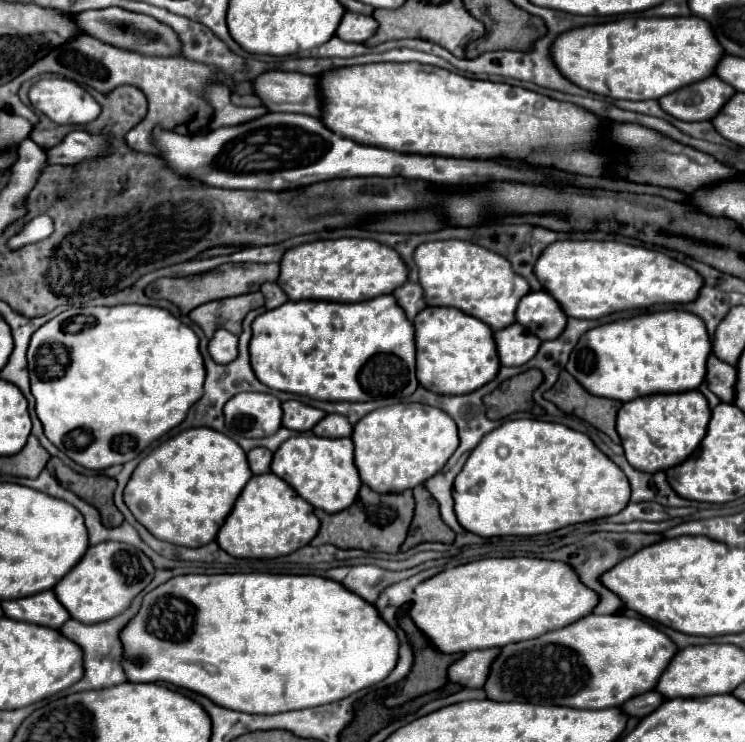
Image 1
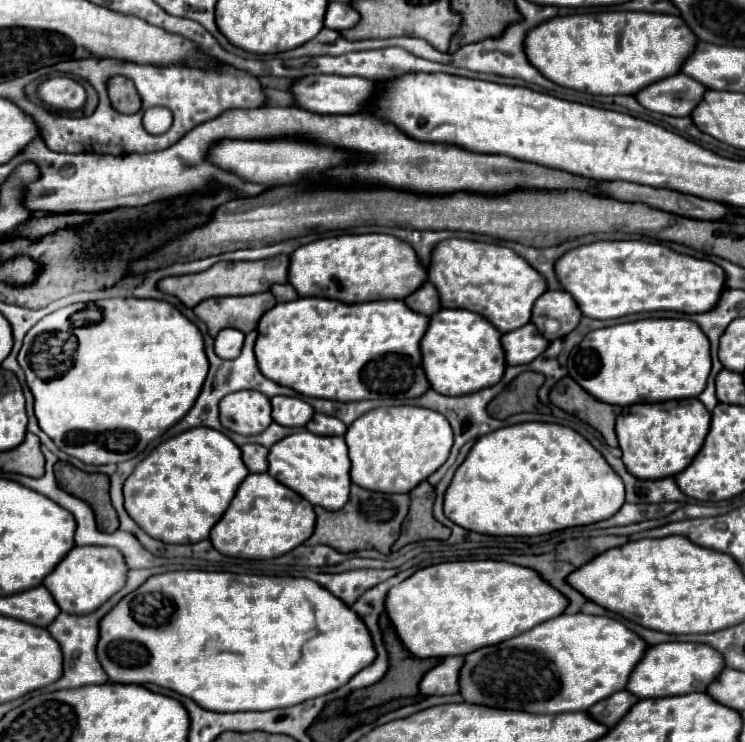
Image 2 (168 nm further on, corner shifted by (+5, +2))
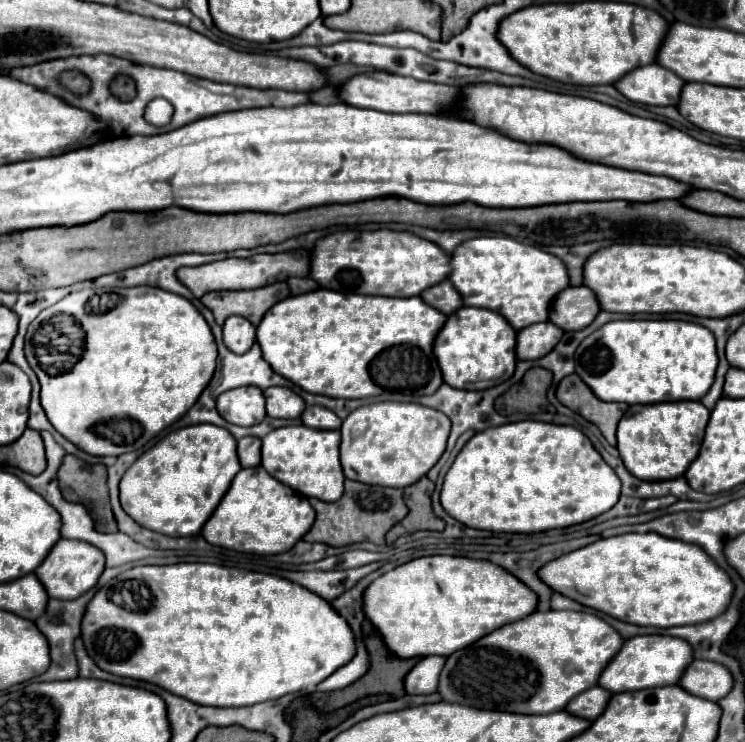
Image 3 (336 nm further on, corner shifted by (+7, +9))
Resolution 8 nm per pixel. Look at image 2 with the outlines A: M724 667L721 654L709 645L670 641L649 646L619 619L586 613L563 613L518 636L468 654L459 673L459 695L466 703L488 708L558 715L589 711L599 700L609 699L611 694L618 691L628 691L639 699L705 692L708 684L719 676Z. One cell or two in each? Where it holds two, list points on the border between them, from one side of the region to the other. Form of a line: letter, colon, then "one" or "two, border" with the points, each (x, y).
A: two, border (649, 647), (645, 650), (643, 656), (629, 675), (624, 687), (625, 690)

